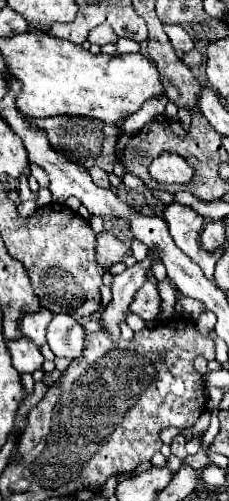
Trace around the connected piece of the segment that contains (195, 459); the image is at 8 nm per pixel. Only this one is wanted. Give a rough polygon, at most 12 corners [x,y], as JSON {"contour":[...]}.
{"contour":[[207,449],[189,455],[183,463],[191,463],[193,469],[201,471],[211,465]]}

